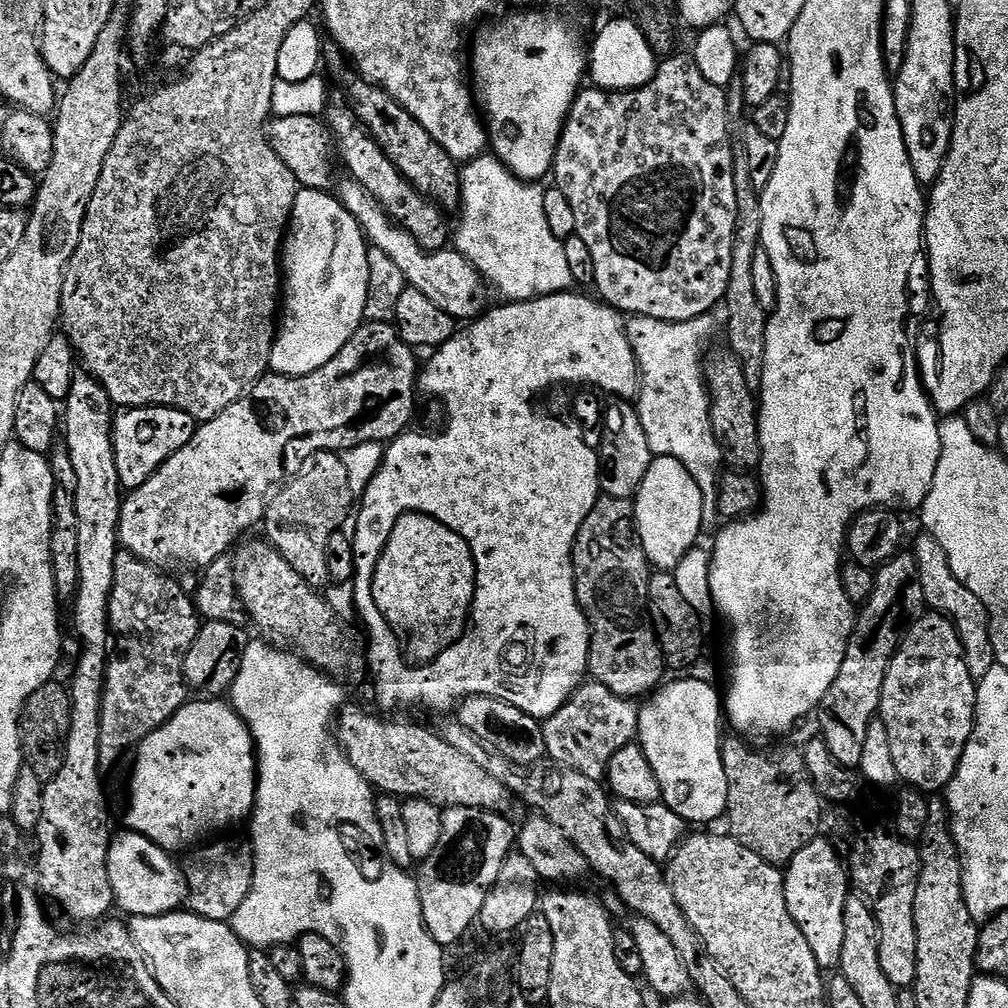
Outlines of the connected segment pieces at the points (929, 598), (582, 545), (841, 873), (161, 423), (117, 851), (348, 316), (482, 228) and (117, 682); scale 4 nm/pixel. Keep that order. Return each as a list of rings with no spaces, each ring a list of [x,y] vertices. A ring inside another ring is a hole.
[[[920,534],[916,540],[914,549],[916,569],[922,582],[925,605],[935,615],[945,616],[954,626],[958,638],[962,642],[962,650],[966,658],[966,670],[970,670],[973,680],[979,682],[996,663],[994,646],[990,638],[990,626],[988,625],[988,611],[986,606],[958,578],[954,578],[954,570],[950,570],[950,558],[946,558],[946,550],[938,546],[933,536]]]
[[[601,495],[576,535],[572,547],[572,569],[576,579],[576,597],[580,609],[588,619],[588,676],[618,696],[647,697],[653,690],[660,688],[665,679],[666,665],[664,655],[660,653],[660,644],[656,640],[654,620],[650,615],[650,565],[640,538],[636,535],[636,509],[632,500]]]
[[[819,836],[800,850],[784,870],[784,889],[790,916],[802,930],[821,969],[837,969],[842,956],[840,927],[844,925],[844,907],[850,895],[850,876],[833,846]]]
[[[126,408],[115,413],[112,421],[114,458],[118,462],[118,478],[121,489],[141,488],[151,476],[190,438],[194,438],[198,421],[177,408]]]
[[[131,830],[113,839],[108,848],[108,873],[110,874],[110,886],[112,887],[112,899],[117,909],[128,912],[129,917],[134,916],[165,916],[168,912],[177,911],[181,907],[186,896],[186,889],[182,883],[182,872],[171,855],[159,848],[154,842],[150,842],[142,834]]]
[[[301,187],[282,245],[282,319],[269,369],[277,376],[305,376],[330,362],[365,323],[369,243],[354,217],[331,191]]]
[[[485,154],[463,165],[460,225],[454,228],[454,248],[505,301],[537,300],[539,296],[567,293],[573,287],[564,241],[554,238],[546,223],[544,194],[543,187],[518,179],[495,155]]]
[[[121,551],[116,558],[116,570],[114,572],[114,590],[110,598],[110,606],[108,607],[108,621],[112,623],[112,634],[114,637],[114,651],[108,658],[108,677],[104,679],[104,701],[102,702],[102,710],[100,711],[100,741],[98,742],[98,754],[100,755],[100,771],[108,774],[111,768],[116,768],[123,758],[124,752],[131,753],[138,745],[140,745],[146,737],[154,734],[156,728],[162,727],[178,709],[183,708],[190,700],[190,689],[188,683],[184,680],[184,663],[186,662],[186,654],[190,650],[190,646],[194,646],[194,638],[198,638],[202,617],[196,610],[193,597],[184,591],[179,579],[171,580],[167,571],[161,570],[151,564],[147,564],[145,560],[140,560],[136,556],[131,556],[128,552]]]

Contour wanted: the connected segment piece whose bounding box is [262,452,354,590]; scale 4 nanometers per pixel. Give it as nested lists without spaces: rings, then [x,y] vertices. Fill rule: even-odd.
[[[322,452],[299,476],[292,477],[269,499],[262,528],[268,531],[267,543],[279,552],[281,558],[290,562],[306,583],[320,590],[329,583],[326,546],[332,535],[345,527],[348,515],[350,520],[353,512],[354,497],[343,459],[337,453]]]

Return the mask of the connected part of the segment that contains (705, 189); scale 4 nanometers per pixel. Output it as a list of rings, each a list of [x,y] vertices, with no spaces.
[[[672,54],[667,57],[668,60],[659,65],[654,74],[652,81],[646,87],[637,88],[635,92],[606,92],[595,86],[588,86],[581,91],[576,97],[576,102],[572,106],[572,111],[568,114],[568,120],[564,124],[564,131],[560,134],[560,145],[556,151],[556,162],[554,165],[555,187],[562,190],[562,194],[566,194],[566,198],[570,201],[571,208],[574,209],[574,222],[576,223],[576,235],[582,238],[582,242],[586,242],[586,246],[590,250],[590,254],[594,257],[594,274],[596,275],[595,291],[598,290],[599,299],[607,304],[610,308],[615,308],[621,314],[627,314],[629,317],[645,316],[646,318],[658,318],[659,320],[669,320],[670,322],[686,322],[693,320],[699,316],[707,316],[713,310],[715,304],[719,305],[723,301],[726,294],[726,286],[730,282],[730,262],[732,261],[732,251],[734,250],[734,238],[736,237],[736,219],[738,218],[738,194],[734,190],[734,147],[732,148],[732,136],[728,133],[728,123],[730,117],[728,115],[728,98],[725,89],[714,86],[712,82],[706,82],[706,78],[702,78],[702,70],[698,70],[698,66],[692,61],[691,55],[676,56]]]

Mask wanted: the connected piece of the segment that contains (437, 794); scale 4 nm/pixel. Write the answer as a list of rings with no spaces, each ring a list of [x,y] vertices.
[[[345,706],[340,709],[334,724],[340,749],[346,758],[366,778],[377,793],[399,796],[410,800],[428,800],[440,809],[477,808],[503,813],[510,801],[508,788],[490,770],[478,766],[474,758],[454,750],[439,731],[431,732],[418,724],[395,724],[379,720],[360,708]]]

